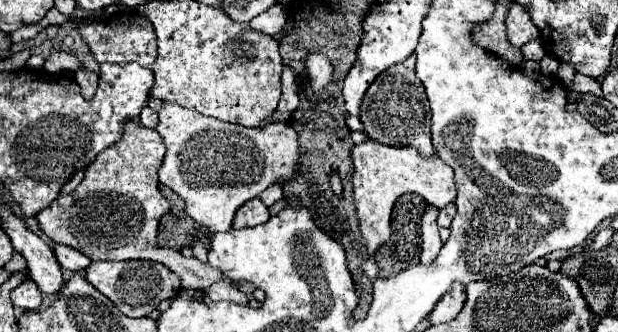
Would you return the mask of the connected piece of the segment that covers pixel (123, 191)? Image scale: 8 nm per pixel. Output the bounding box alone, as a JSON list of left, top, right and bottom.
[37,121,223,291]

